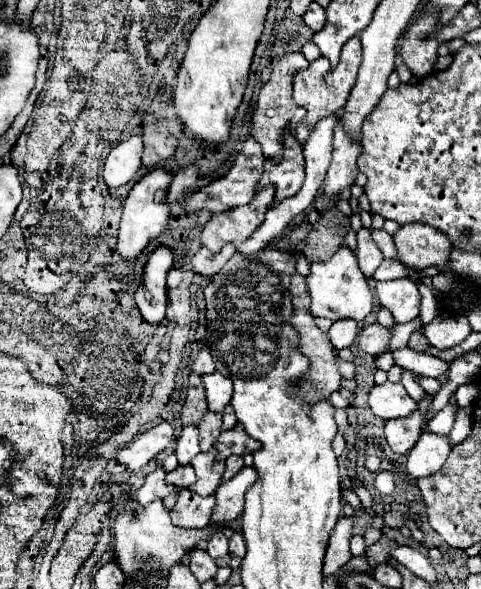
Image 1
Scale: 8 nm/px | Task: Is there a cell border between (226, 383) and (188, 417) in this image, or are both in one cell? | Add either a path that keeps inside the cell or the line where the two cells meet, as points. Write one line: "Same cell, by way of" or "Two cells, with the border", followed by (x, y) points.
Two cells, with the border (202, 377), (203, 387), (205, 387), (207, 407), (209, 411)

